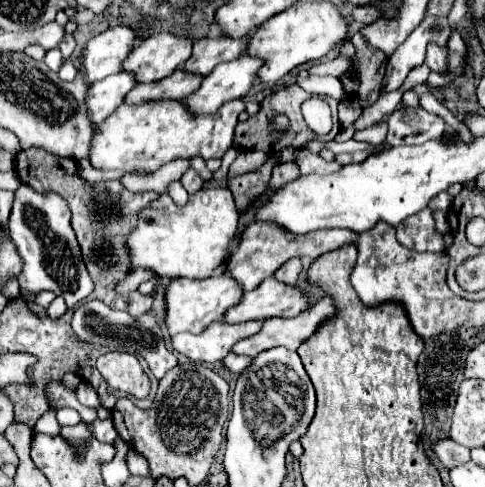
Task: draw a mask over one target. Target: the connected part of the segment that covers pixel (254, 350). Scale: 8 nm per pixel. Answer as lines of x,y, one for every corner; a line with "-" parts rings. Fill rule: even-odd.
326,295
318,299
308,311
300,313
298,317
292,317
292,319
274,317
264,321
264,327
260,333
238,341
232,347
232,351
250,355
250,357
256,357
258,353
272,347
286,347
290,351
296,351
308,337
312,337
312,333
316,333
316,329
324,321
330,321
336,315
338,315
336,303
332,301
330,295

